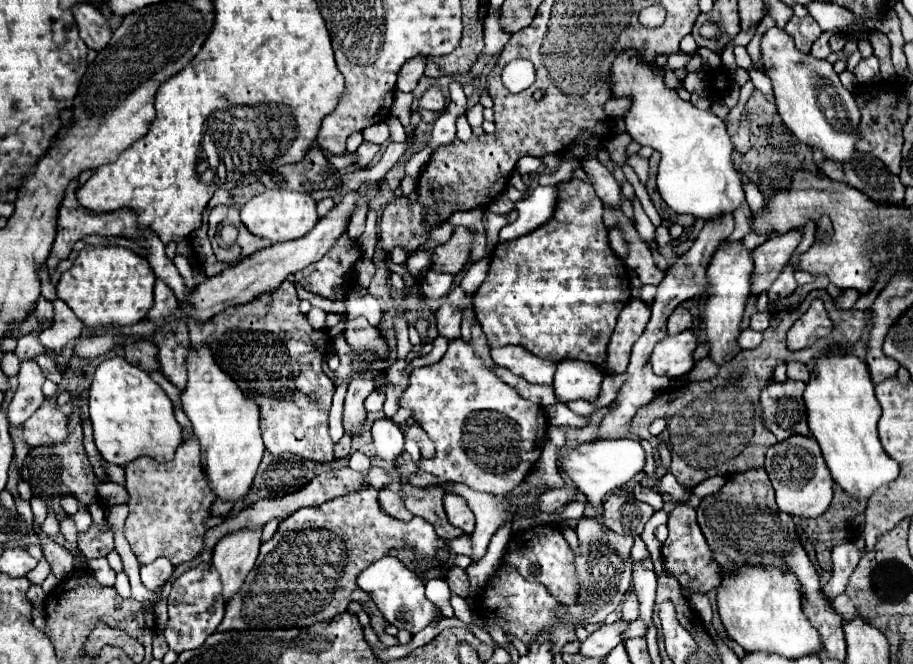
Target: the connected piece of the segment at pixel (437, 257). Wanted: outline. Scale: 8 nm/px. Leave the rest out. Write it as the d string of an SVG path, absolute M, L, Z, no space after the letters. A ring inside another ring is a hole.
M458 226L448 242L432 250L432 266L440 272L458 274L462 264L470 260L474 238L476 238L476 232L472 232L470 228Z

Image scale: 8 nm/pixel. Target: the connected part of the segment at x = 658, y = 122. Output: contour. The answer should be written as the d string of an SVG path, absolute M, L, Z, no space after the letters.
M620 56L616 60L616 68L612 68L612 80L616 78L616 98L632 96L632 106L624 114L626 132L642 146L652 146L662 154L658 164L658 192L662 200L676 214L692 214L698 220L712 222L714 218L722 218L724 214L732 214L746 200L742 190L742 180L738 170L734 168L734 144L726 132L726 124L714 116L710 110L698 110L690 102L684 102L676 90L664 86L662 76L658 76L656 68L640 68L636 60L628 60L628 56Z

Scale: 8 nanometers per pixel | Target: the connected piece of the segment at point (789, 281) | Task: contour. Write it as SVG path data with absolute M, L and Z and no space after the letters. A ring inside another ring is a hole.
M786 264L784 270L778 274L778 278L774 280L772 288L768 290L768 296L770 300L776 300L776 298L784 298L788 294L792 294L796 290L796 280L794 280L794 274L792 274L792 266Z

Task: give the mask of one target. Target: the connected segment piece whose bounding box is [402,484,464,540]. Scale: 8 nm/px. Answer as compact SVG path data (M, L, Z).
M404 484L402 500L406 508L414 512L414 516L420 516L426 522L430 522L440 538L446 538L446 540L460 538L464 532L448 522L444 506L442 506L442 498L444 498L444 492L420 490L412 484Z

